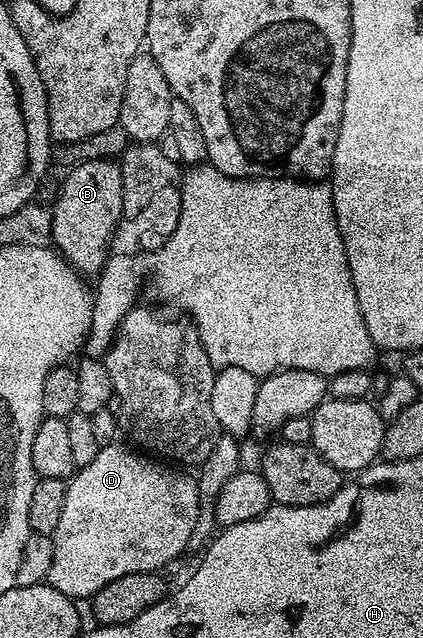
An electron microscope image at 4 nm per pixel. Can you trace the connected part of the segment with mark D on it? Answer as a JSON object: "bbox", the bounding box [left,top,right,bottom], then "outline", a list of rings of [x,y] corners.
{"bbox":[46,443,199,599],"outline":[[[112,443],[104,445],[97,451],[93,461],[88,466],[80,468],[67,481],[67,490],[65,491],[65,504],[61,506],[61,519],[57,519],[57,527],[53,534],[55,542],[55,554],[53,555],[53,563],[49,567],[49,575],[46,584],[53,586],[57,591],[64,593],[66,597],[72,599],[90,599],[95,596],[97,591],[101,591],[101,587],[105,587],[105,583],[113,583],[113,579],[121,579],[121,575],[137,575],[138,573],[157,573],[166,570],[166,565],[170,561],[175,561],[182,555],[191,545],[191,536],[197,527],[197,519],[199,518],[199,482],[194,476],[191,477],[190,472],[184,471],[179,467],[172,467],[170,464],[164,463],[162,460],[156,459],[151,455],[144,455],[142,452],[136,451],[134,448],[126,449],[120,443]]]}

